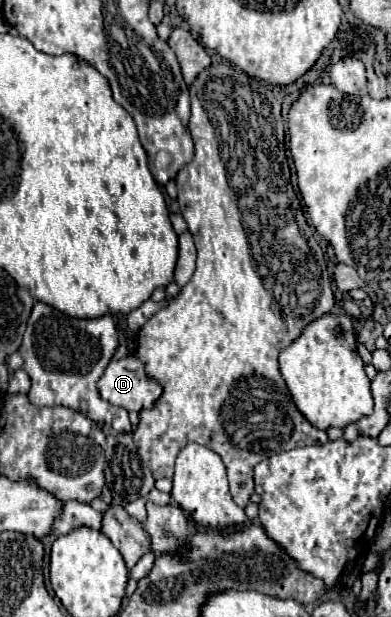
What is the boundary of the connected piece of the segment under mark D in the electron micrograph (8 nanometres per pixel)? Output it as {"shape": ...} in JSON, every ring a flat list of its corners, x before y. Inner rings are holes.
{"shape":[[137,357,111,359,103,377,97,381,101,399,127,411,153,407,161,397,161,385,147,377,143,363]]}

